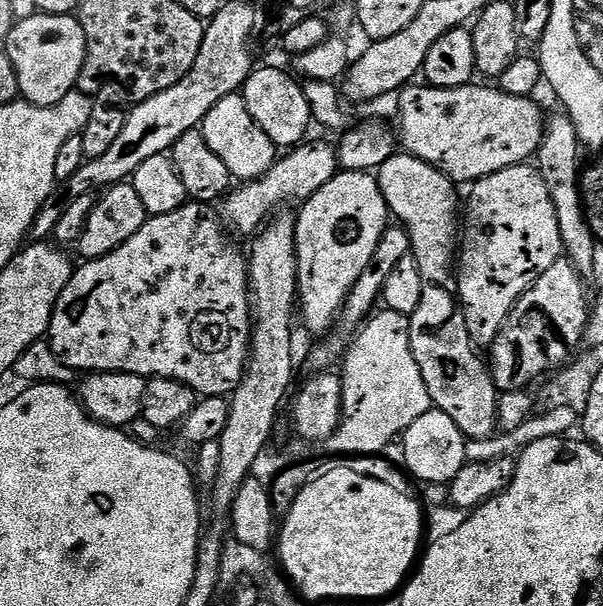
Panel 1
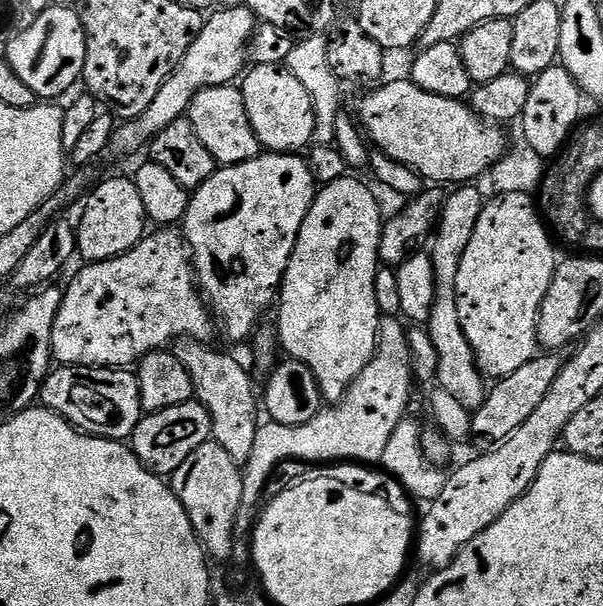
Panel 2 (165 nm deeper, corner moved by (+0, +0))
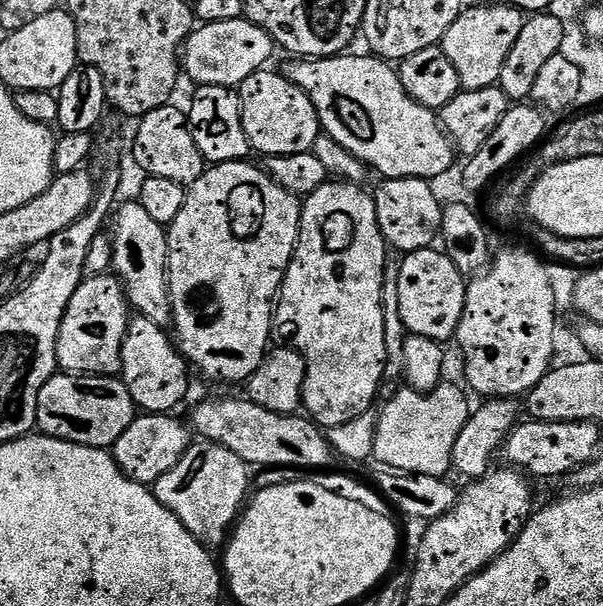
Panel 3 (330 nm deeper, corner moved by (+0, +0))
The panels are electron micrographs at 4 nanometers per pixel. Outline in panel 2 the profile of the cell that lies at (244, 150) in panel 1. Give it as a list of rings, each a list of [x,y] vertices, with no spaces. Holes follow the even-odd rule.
[[[220,86],[202,89],[192,99],[186,118],[194,126],[194,134],[202,138],[202,146],[206,146],[206,150],[210,150],[210,154],[216,159],[217,165],[241,164],[261,155],[260,140],[250,126],[244,93],[239,87]]]

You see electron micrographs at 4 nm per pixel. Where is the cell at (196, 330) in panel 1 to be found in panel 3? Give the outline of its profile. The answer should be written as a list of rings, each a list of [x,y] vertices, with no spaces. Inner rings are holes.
[[[112,274],[88,276],[74,290],[74,298],[70,298],[70,306],[62,318],[62,326],[56,343],[56,363],[64,374],[83,374],[86,376],[115,377],[120,370],[120,351],[124,335],[128,332],[130,305],[126,299],[123,284]]]

